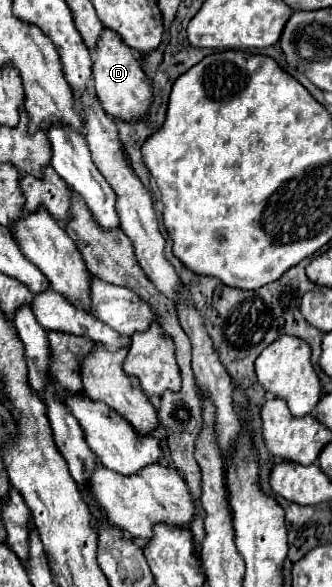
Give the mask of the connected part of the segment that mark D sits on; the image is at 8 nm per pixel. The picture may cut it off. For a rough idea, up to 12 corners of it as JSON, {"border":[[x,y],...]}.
{"border":[[114,30],[94,50],[96,94],[112,118],[144,120],[152,82]]}

